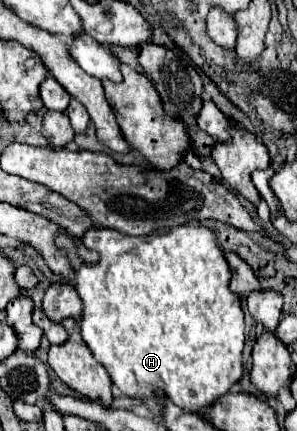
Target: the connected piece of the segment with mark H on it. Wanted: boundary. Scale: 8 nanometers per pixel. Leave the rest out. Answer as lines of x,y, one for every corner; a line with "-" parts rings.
181,225
139,237
91,229
85,235
85,247
99,253
99,261
93,265
83,263
76,241
65,231
55,235
55,247
67,255
75,271
73,285
83,299
83,315
79,319
81,337
93,349
93,357
109,371
111,381
121,393
153,405
153,391
161,389
185,411
197,413
241,379
241,351
245,345
243,309
241,299
229,291
231,269
213,229
205,225

